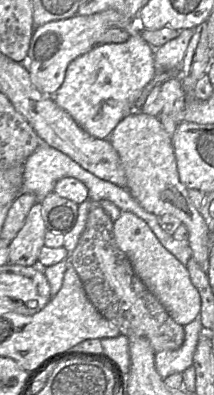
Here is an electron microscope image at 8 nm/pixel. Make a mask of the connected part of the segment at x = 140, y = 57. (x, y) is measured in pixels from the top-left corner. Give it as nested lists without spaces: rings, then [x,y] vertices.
[[[137,25],[125,42],[99,43],[71,61],[61,86],[52,96],[54,102],[92,137],[109,138],[115,126],[135,110],[135,102],[158,69],[176,72],[195,32],[183,29],[176,38],[154,49],[142,38],[139,28]]]

